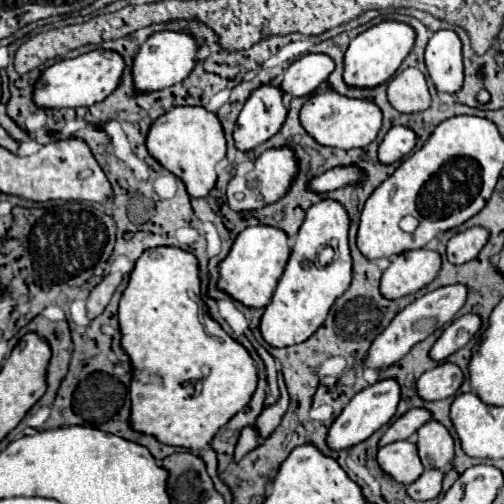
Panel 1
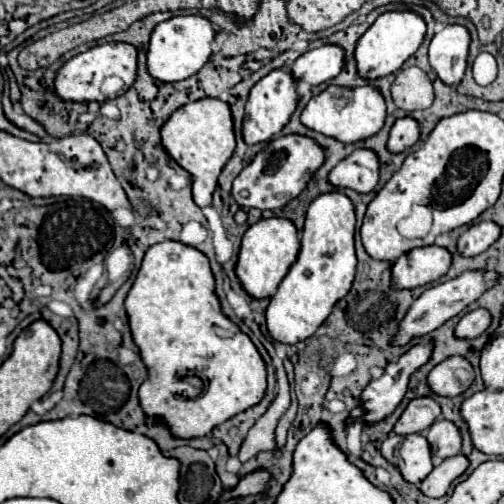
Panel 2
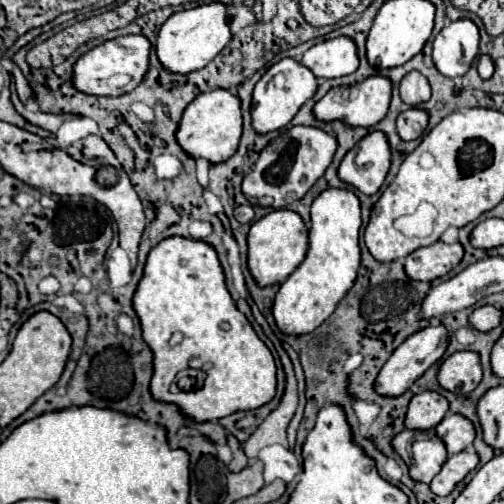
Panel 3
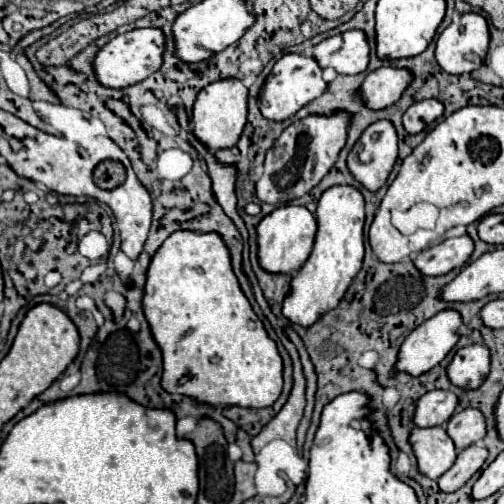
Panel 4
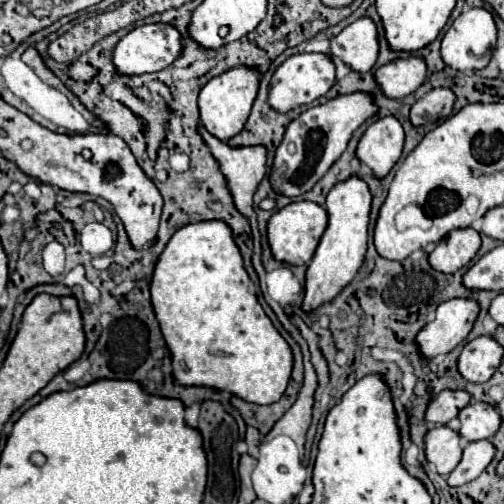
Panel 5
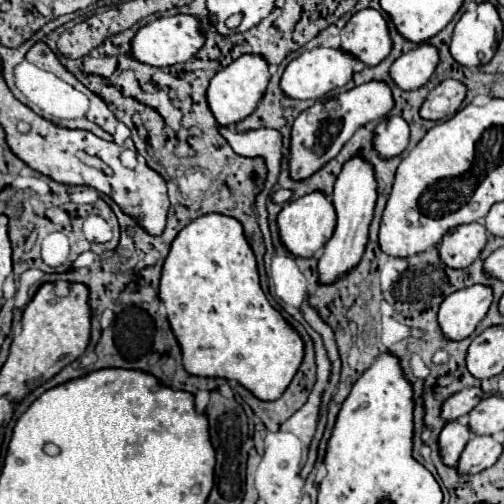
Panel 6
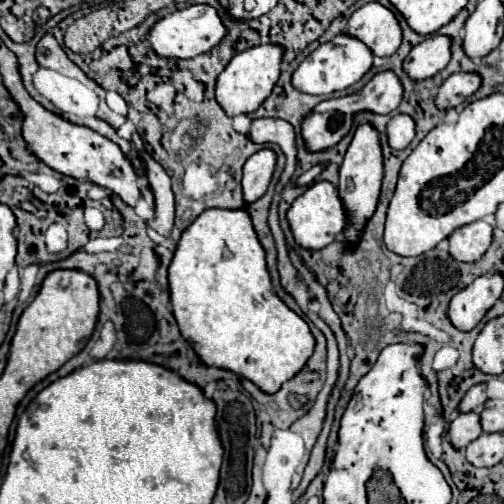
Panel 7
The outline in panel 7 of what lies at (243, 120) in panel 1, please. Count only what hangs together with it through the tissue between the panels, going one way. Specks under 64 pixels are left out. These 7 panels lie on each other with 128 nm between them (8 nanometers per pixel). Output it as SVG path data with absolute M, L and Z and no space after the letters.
M338 34L326 44L320 44L292 74L292 86L300 92L308 94L332 94L336 90L346 90L348 86L356 84L370 68L372 68L374 54L372 50L358 38L350 34Z

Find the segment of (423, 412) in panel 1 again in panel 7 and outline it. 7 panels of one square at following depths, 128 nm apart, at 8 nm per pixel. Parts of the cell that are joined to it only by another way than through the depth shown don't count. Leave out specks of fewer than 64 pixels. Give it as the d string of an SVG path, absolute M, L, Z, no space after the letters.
M476 384L472 386L466 396L460 402L460 412L470 412L470 410L480 410L486 404L486 384Z

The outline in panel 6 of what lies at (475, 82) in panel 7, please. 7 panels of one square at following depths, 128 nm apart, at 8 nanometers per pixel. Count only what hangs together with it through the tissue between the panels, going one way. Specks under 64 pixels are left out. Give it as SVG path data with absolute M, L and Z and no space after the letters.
M444 80L440 82L424 100L420 108L420 116L426 120L444 120L452 118L462 100L466 98L466 84L460 80Z

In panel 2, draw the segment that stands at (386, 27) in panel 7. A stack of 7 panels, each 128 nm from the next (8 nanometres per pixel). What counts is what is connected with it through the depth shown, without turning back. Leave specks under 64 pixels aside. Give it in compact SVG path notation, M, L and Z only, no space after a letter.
M324 44L320 48L304 52L292 66L292 74L314 86L336 78L344 68L344 50L336 44Z

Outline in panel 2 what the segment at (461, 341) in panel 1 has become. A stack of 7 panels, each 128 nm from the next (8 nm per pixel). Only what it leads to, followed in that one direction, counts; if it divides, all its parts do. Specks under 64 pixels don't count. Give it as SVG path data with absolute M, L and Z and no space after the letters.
M476 308L472 312L468 312L456 326L456 336L460 338L476 338L480 334L486 332L486 328L490 326L492 316L486 308Z

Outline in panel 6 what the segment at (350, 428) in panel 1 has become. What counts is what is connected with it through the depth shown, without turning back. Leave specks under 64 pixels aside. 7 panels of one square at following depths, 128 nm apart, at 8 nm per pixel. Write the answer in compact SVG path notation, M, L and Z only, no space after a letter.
M474 284L470 288L450 294L438 312L438 322L446 338L462 340L468 338L480 320L486 316L494 300L492 288L484 284Z

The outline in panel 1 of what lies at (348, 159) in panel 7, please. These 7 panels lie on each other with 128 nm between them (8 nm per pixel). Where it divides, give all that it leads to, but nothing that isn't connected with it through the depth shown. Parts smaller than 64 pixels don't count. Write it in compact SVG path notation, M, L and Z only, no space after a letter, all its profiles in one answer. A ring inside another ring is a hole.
M326 198L308 208L304 224L300 226L296 244L292 248L290 260L286 264L286 270L260 322L262 336L270 346L286 348L286 346L308 340L322 326L336 298L340 298L350 286L352 256L350 256L350 246L348 246L348 228L350 228L350 218L340 202ZM326 246L334 248L336 256L332 258L330 264L320 266L318 254Z

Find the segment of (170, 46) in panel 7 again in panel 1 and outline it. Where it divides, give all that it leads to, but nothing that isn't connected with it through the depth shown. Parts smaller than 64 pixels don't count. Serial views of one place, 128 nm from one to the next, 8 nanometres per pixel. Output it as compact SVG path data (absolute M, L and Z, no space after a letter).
M92 50L76 58L60 60L52 64L34 86L34 102L44 108L76 108L92 106L110 96L122 80L126 64L124 58L114 50Z

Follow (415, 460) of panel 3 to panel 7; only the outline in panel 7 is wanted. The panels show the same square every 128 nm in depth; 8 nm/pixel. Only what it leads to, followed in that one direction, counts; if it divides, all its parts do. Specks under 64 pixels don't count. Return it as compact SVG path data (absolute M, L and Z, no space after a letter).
M466 412L460 414L458 418L452 420L448 436L454 448L462 450L466 448L472 440L476 440L482 434L482 424L480 424L480 414L478 412Z

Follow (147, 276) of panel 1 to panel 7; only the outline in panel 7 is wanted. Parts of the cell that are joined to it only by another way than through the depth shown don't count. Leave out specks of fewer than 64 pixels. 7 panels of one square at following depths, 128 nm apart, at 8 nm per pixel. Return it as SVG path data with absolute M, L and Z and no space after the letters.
M246 208L204 210L184 230L168 268L168 280L180 332L204 364L232 370L272 394L312 356L316 340L310 326L272 292L266 252Z

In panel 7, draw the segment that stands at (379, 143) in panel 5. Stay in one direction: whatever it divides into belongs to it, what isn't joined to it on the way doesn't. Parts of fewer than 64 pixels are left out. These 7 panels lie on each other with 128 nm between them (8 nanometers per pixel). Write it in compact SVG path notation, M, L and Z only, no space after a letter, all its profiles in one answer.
M396 114L388 122L388 142L394 150L404 150L416 134L416 122L408 114Z

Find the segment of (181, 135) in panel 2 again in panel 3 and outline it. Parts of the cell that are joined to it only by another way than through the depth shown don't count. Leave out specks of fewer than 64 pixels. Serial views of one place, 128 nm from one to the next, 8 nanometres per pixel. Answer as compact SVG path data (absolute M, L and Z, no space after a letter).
M216 88L210 92L202 92L196 100L184 110L180 120L176 138L178 144L194 158L206 158L210 164L224 162L232 156L238 148L238 140L242 134L242 112L240 112L240 98L224 88Z

